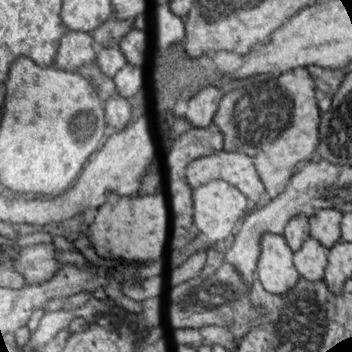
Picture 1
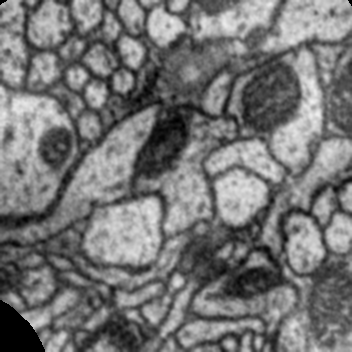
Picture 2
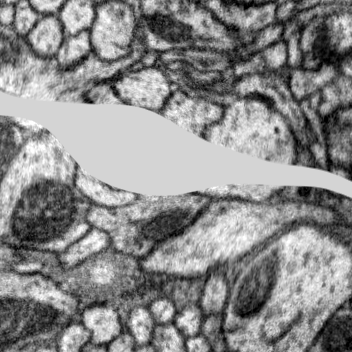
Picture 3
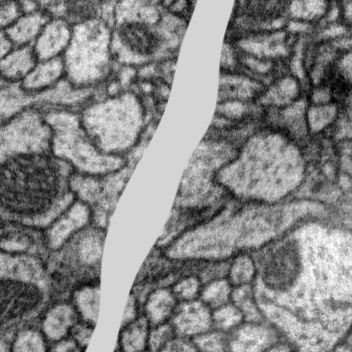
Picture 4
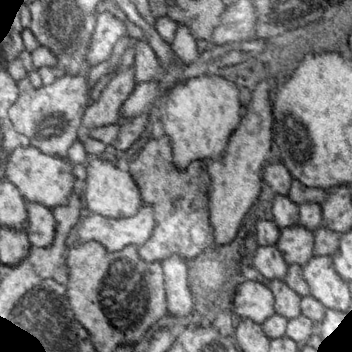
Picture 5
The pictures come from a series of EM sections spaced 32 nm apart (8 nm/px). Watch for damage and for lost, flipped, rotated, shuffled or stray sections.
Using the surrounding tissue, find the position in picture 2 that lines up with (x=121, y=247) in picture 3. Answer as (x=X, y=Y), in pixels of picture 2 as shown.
(x=189, y=106)

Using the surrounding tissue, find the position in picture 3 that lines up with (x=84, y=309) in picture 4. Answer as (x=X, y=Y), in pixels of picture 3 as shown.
(x=94, y=328)

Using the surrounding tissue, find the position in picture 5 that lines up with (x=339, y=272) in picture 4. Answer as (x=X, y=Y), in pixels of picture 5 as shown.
(x=330, y=99)

